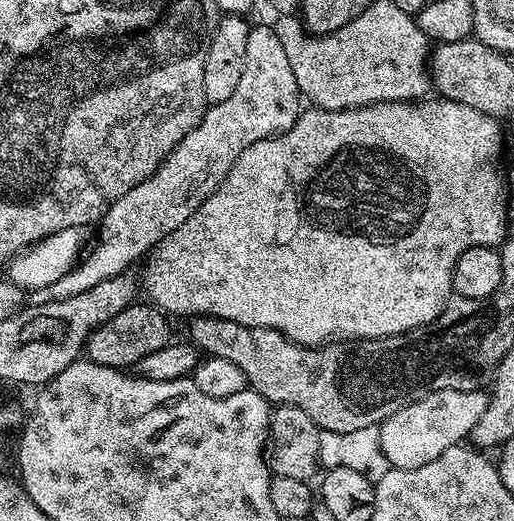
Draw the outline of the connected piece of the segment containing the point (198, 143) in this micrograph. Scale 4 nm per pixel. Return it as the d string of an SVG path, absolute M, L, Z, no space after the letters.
M270 25L251 26L248 50L244 53L244 73L236 85L236 93L232 93L228 101L207 106L200 125L196 125L196 129L172 149L156 173L128 189L120 201L106 210L97 224L98 236L95 239L93 236L92 246L79 258L74 270L60 277L60 281L50 288L41 287L33 292L33 302L76 297L76 293L84 293L84 289L92 289L92 285L100 285L100 281L108 281L108 277L127 274L138 258L139 262L161 239L180 229L180 225L200 209L203 201L222 184L236 157L240 157L248 145L279 135L298 120L298 101L300 94L295 74L276 33Z

